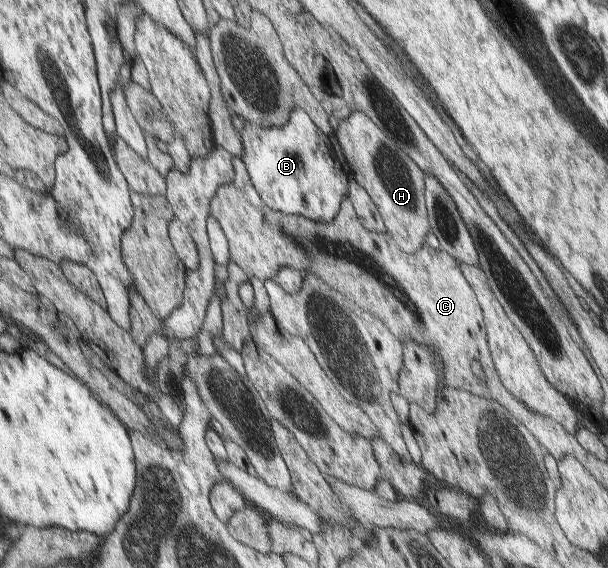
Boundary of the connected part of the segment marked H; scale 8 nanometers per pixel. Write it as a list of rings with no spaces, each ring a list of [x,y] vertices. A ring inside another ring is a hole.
[[[354,112],[342,120],[335,133],[341,143],[352,177],[376,202],[387,232],[406,253],[424,248],[431,231],[430,214],[425,196],[425,171],[371,117]]]

